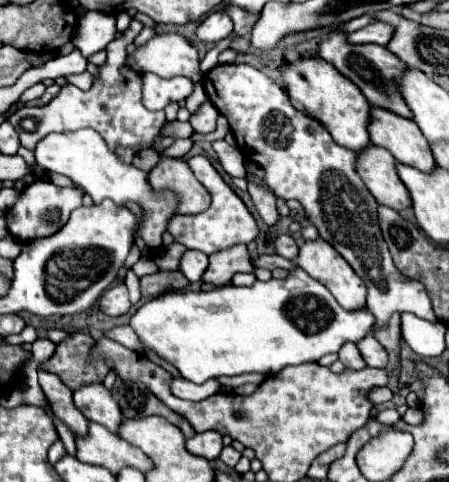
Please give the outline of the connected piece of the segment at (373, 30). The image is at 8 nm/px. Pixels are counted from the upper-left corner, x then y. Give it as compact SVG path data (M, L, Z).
M375 21L375 23L369 23L365 25L363 29L355 31L355 33L349 33L347 35L347 41L351 45L363 45L363 43L377 43L377 45L387 45L387 41L391 39L391 33L393 33L393 27L387 25L387 23L381 23L381 21Z

